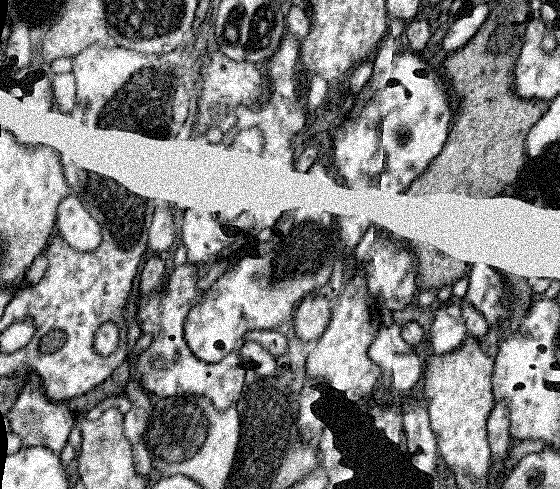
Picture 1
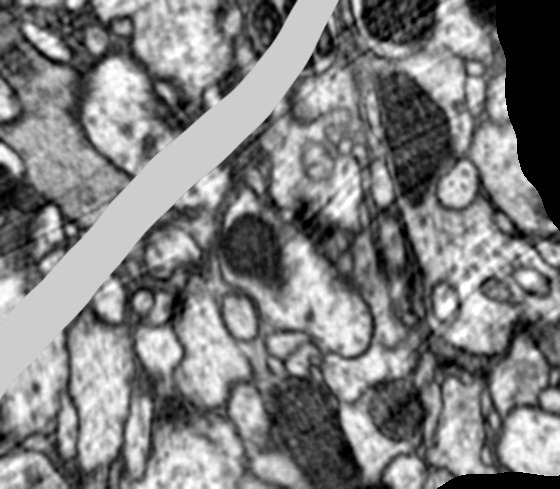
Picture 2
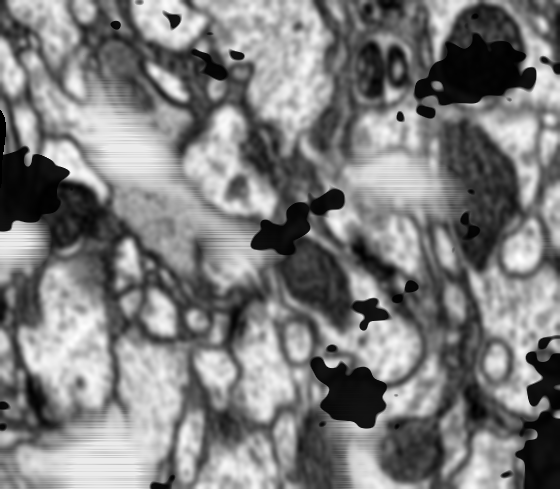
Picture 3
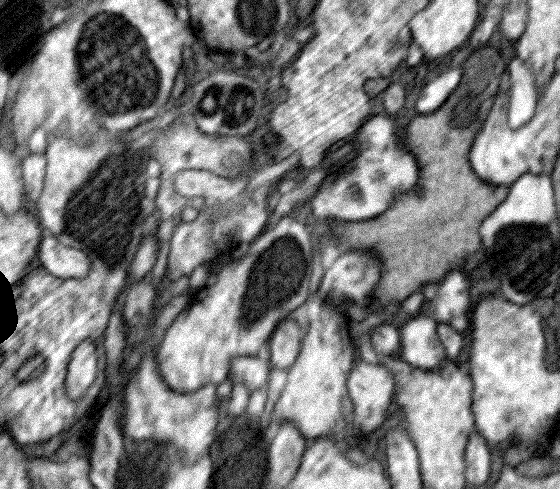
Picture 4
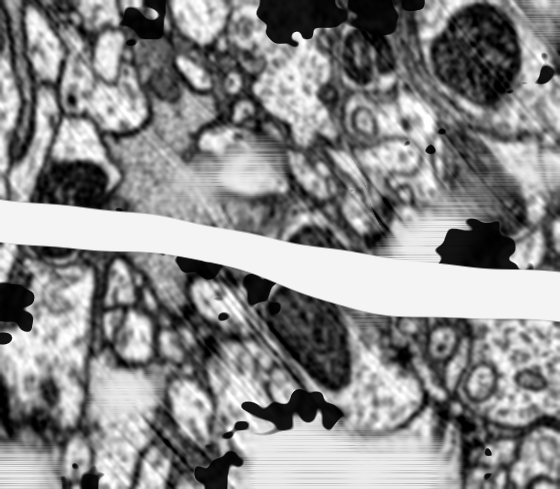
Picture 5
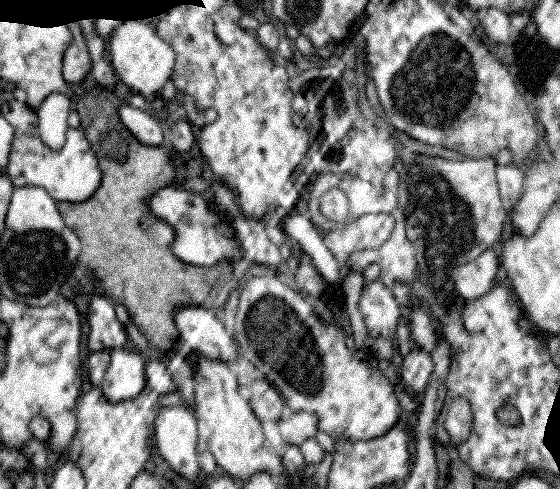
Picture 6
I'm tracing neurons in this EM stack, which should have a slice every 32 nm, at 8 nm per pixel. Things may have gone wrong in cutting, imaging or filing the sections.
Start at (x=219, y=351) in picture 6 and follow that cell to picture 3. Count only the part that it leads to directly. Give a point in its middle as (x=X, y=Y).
(x=224, y=266)

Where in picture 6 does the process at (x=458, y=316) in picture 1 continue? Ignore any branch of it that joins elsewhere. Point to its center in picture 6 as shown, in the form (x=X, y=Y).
(x=125, y=378)

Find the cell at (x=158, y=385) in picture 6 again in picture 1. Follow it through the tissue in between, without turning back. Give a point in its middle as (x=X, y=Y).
(x=411, y=334)

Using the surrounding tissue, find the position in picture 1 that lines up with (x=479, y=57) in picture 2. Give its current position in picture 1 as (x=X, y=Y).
(x=57, y=55)

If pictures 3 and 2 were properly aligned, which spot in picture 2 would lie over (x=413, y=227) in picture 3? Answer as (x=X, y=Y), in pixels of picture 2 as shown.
(x=355, y=170)

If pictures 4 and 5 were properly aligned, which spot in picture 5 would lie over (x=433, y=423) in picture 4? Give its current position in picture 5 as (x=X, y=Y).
(x=126, y=422)

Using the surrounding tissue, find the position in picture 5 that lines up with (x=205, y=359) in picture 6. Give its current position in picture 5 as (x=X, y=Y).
(x=220, y=337)

